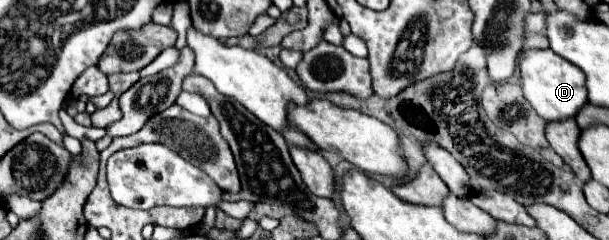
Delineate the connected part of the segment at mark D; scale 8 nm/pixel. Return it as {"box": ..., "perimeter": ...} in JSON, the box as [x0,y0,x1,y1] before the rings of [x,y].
{"box":[519,50,589,122],"perimeter":[[[527,50],[519,58],[521,70],[521,88],[529,104],[537,110],[537,114],[547,122],[561,122],[567,118],[575,118],[577,112],[589,102],[585,74],[557,56],[553,50]]]}

